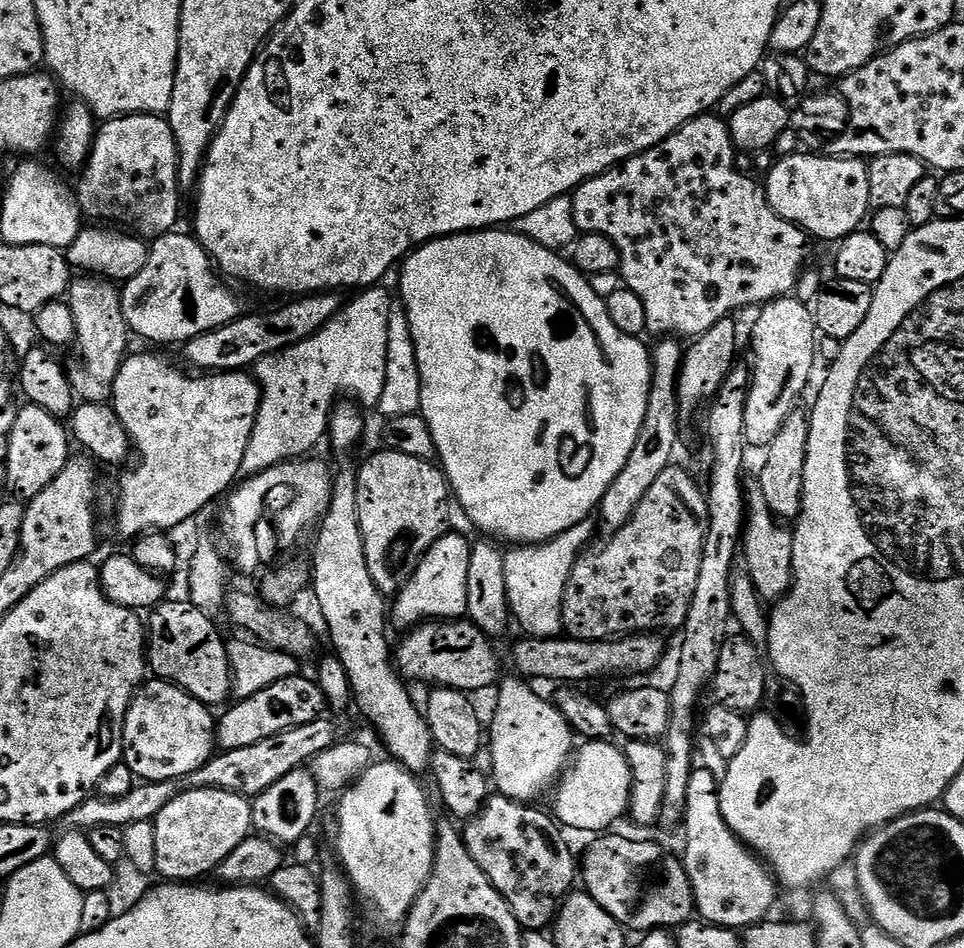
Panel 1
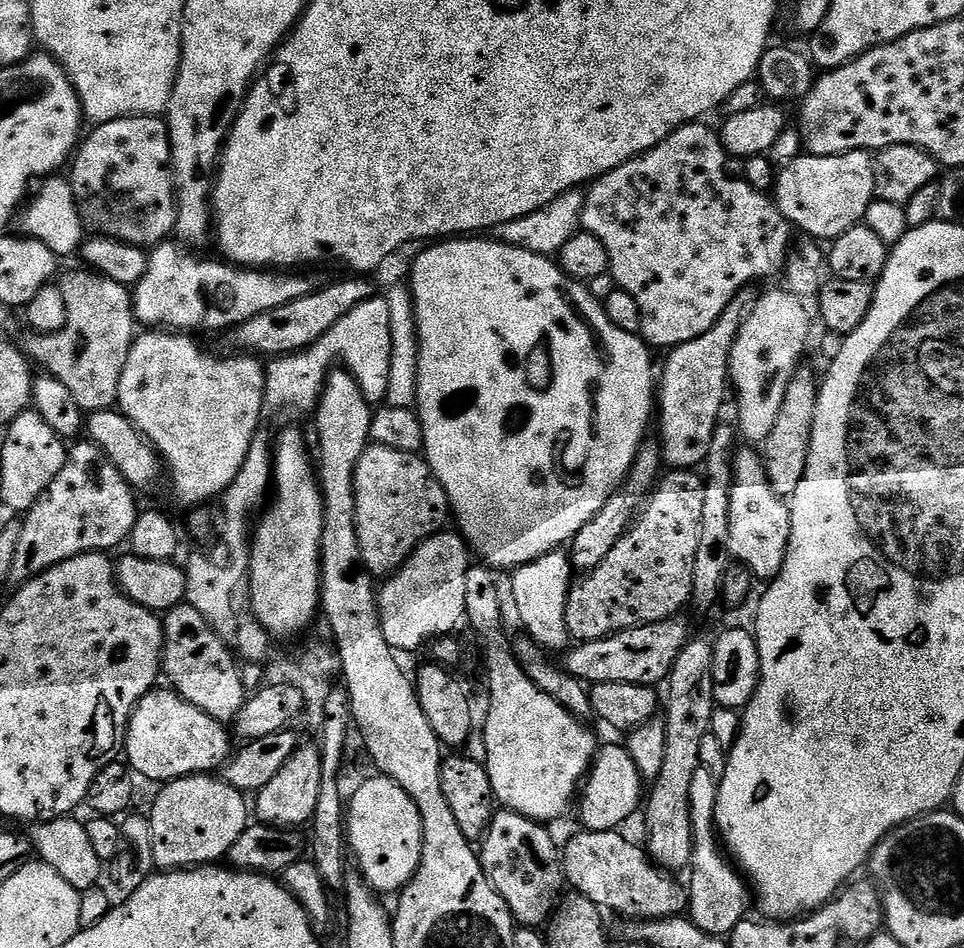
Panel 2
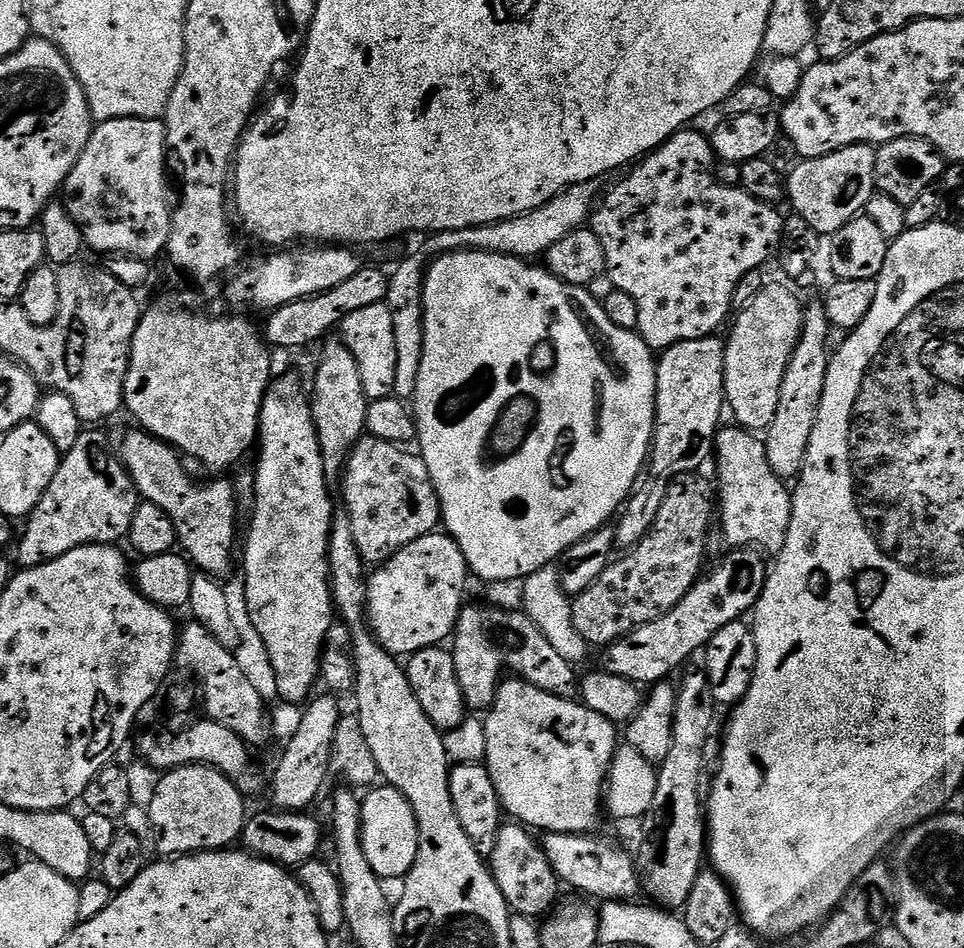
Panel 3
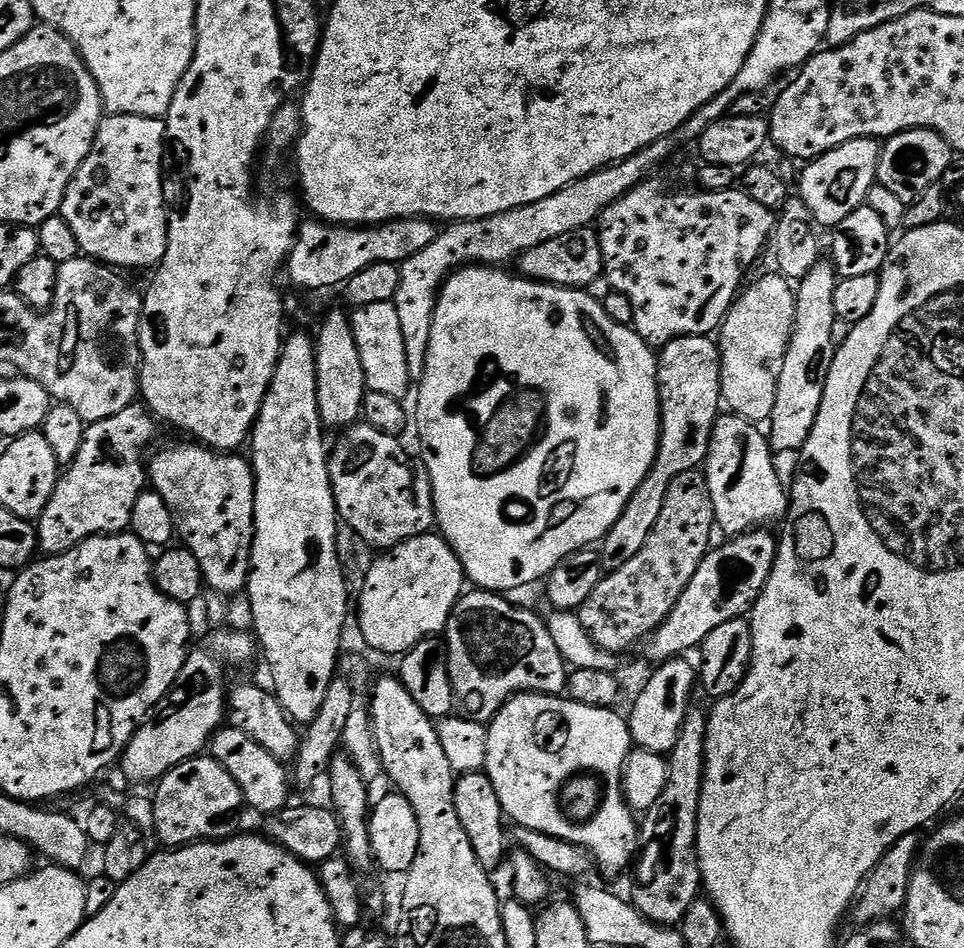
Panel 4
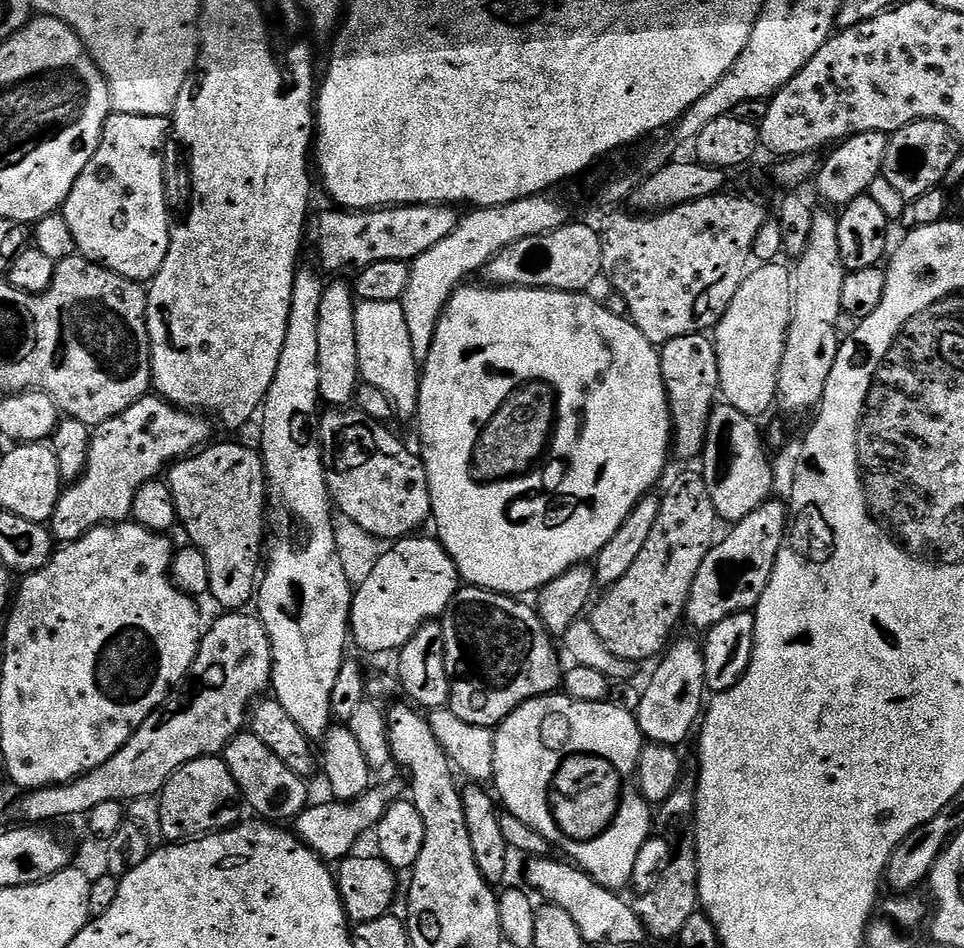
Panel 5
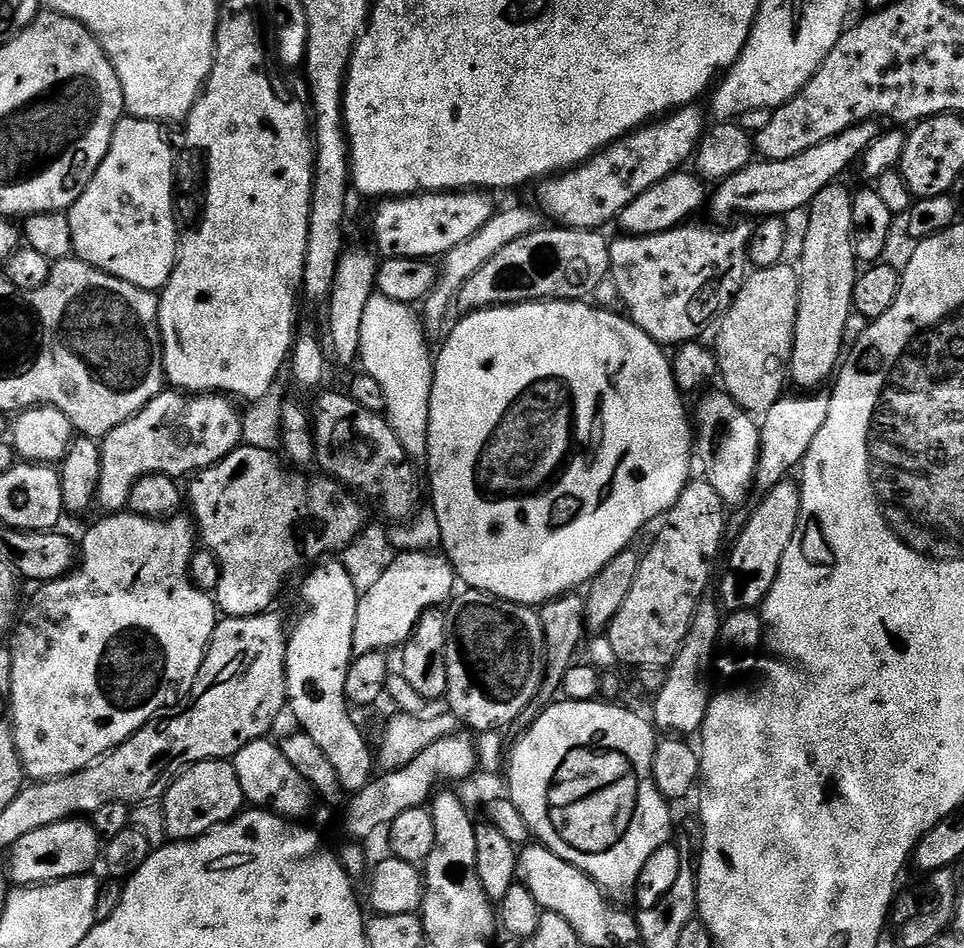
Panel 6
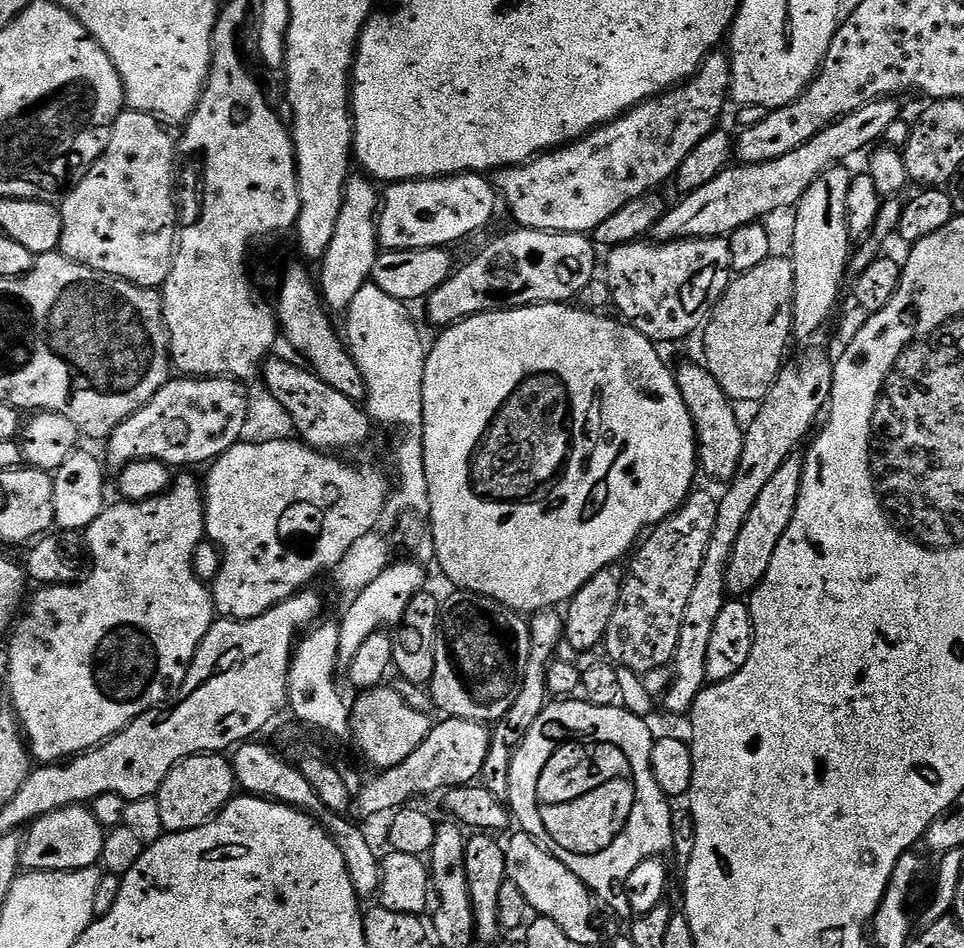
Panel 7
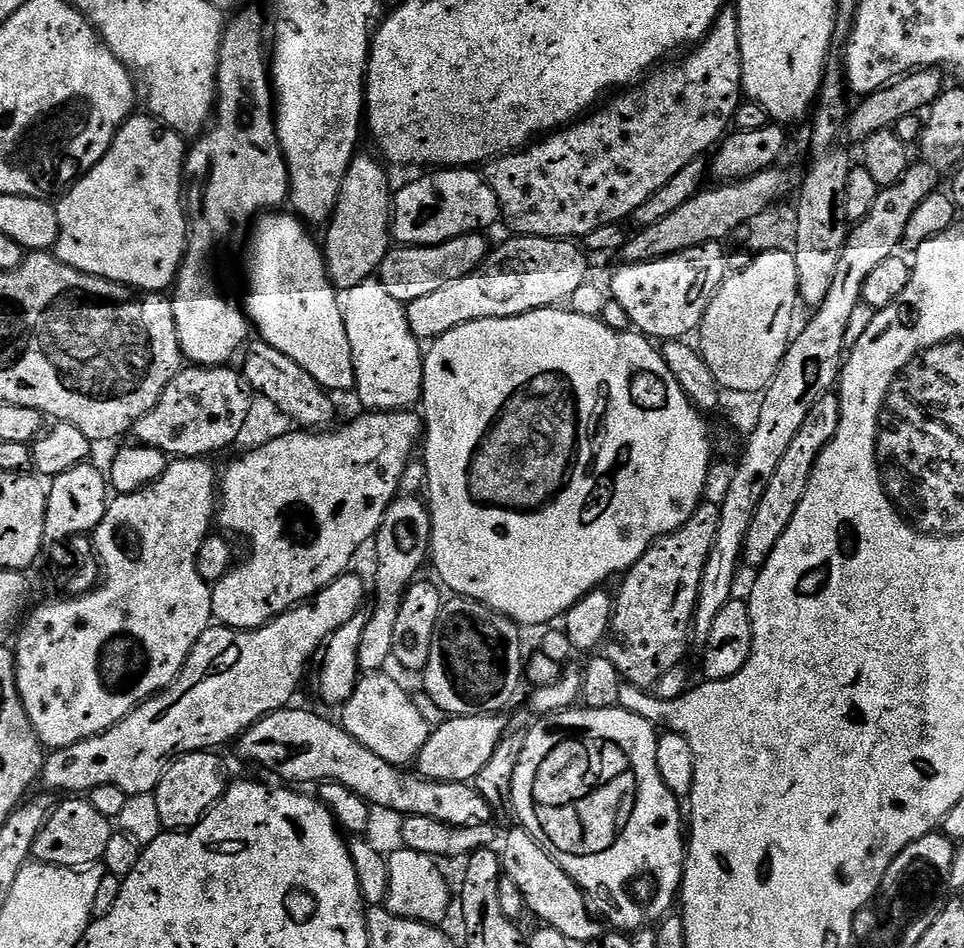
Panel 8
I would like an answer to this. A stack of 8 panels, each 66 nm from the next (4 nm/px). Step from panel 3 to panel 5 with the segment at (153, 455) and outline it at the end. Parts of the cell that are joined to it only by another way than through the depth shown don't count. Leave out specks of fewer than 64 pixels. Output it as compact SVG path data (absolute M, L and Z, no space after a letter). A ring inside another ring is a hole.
M216 444L205 447L203 450L197 451L195 454L176 461L166 472L166 483L170 494L174 498L174 506L176 507L176 518L179 527L188 531L191 547L196 548L206 558L206 566L210 566L210 586L208 591L211 599L216 599L224 610L240 610L245 606L244 603L251 601L258 591L258 577L262 572L262 557L266 552L266 536L264 540L264 520L266 524L266 509L268 508L268 480L264 477L264 460L260 457L259 451L255 447L247 448L244 444Z

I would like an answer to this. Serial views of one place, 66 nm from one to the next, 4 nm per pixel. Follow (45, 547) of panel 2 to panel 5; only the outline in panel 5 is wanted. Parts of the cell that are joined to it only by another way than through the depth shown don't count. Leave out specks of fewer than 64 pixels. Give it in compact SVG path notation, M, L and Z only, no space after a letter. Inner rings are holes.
M149 394L134 402L134 406L122 410L122 414L95 425L92 428L92 441L84 475L78 480L71 481L60 493L60 501L50 521L52 536L61 545L72 544L76 540L81 540L92 528L127 521L132 515L134 494L137 490L147 480L157 479L176 461L193 455L201 446L207 445L213 439L211 423L213 424L213 421L207 415L197 414L187 408L178 408L159 395Z

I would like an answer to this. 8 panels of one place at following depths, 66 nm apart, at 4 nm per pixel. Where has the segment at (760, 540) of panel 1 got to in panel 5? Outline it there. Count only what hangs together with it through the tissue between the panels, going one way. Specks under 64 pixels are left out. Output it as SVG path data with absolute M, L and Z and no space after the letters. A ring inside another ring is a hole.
M720 402L709 414L704 440L702 475L714 501L714 510L721 521L736 524L746 514L754 514L773 495L772 468L764 453L766 440L756 429L757 421L751 416L734 410L734 406Z

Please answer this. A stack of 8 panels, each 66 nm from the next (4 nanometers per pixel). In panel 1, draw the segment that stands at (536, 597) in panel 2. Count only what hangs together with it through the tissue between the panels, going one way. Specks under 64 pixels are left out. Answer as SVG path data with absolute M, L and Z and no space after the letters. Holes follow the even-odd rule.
M595 519L578 522L570 530L558 534L543 544L521 544L504 552L506 566L506 594L511 615L525 628L527 635L541 640L551 640L564 632L562 598L570 570L576 564L582 550L589 547L592 534L598 530Z

